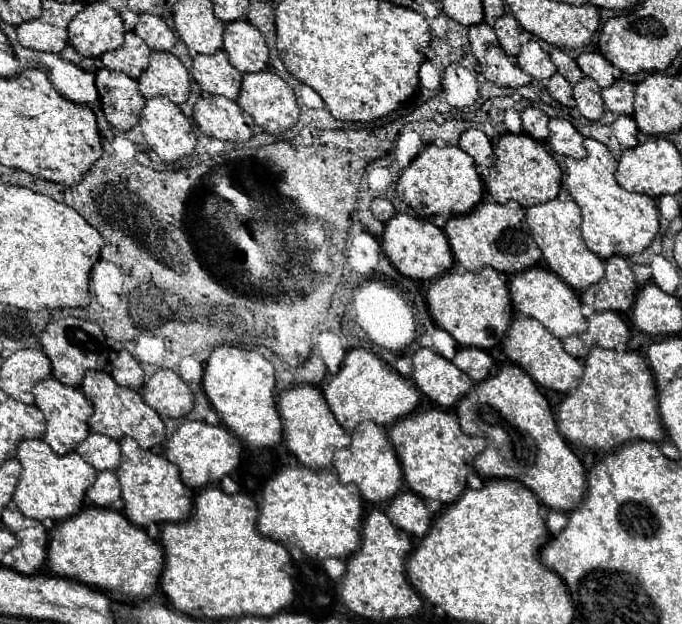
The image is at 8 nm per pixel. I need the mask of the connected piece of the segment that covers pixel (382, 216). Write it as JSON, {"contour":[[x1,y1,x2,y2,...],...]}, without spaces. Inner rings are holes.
{"contour":[[373,198,373,204,371,204,371,210,373,210,373,216,381,222,389,220,393,214,395,214,395,208,391,206,389,200,385,198]]}

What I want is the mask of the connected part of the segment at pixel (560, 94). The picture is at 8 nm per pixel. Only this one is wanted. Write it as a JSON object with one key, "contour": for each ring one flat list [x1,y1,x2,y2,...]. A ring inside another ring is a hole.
{"contour":[[555,74,555,76,549,78,547,90,549,90,551,98,557,100,557,102,561,102,563,106,571,106,571,108,575,106,575,100,573,100,573,94,571,94,573,86,561,74]]}

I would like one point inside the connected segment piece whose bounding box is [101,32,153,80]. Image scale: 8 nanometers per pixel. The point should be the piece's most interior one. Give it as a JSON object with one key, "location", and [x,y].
{"location":[131,58]}

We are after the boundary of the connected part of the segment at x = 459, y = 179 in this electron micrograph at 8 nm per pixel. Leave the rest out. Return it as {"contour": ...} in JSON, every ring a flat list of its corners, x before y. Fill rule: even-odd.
{"contour":[[427,144,421,154,403,170,397,192,403,202,407,202,417,214,430,217,437,214,465,214,475,208,481,200,483,186,475,170,473,158,459,146,437,146]]}

